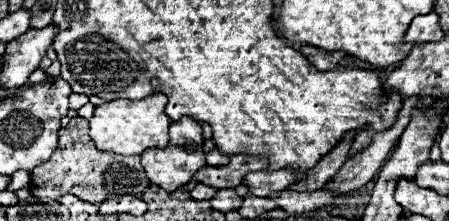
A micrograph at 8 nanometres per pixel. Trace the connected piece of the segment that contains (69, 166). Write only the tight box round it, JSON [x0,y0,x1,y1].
[30,116,150,204]

